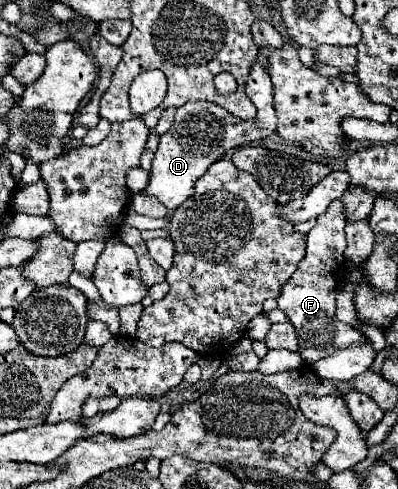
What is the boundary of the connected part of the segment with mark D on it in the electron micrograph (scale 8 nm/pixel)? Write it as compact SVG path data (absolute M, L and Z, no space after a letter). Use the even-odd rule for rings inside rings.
M257 61L255 67L251 69L251 75L245 81L245 92L257 107L257 117L253 121L237 119L229 111L217 109L217 105L209 101L195 101L179 107L171 129L163 133L159 139L159 147L153 159L153 169L149 173L149 185L145 193L155 195L169 211L173 211L193 195L195 181L209 169L209 165L219 161L227 151L235 147L251 145L275 133L277 119L275 119L271 91L273 91L271 79L265 73L265 67Z

